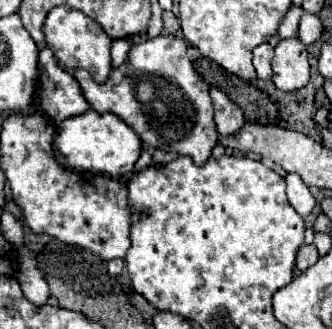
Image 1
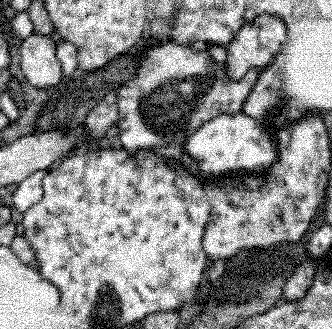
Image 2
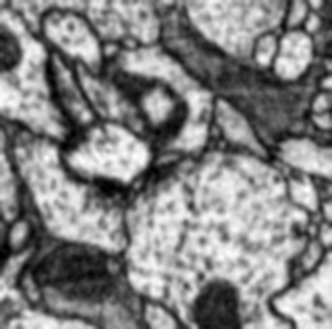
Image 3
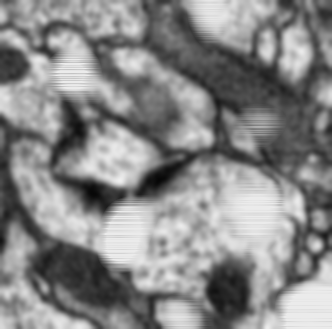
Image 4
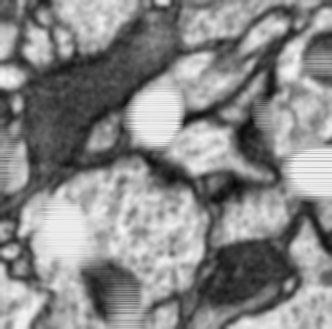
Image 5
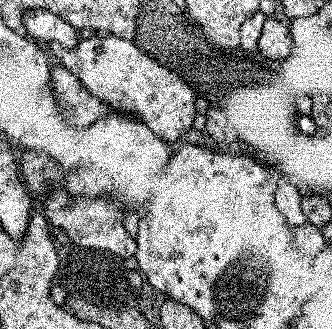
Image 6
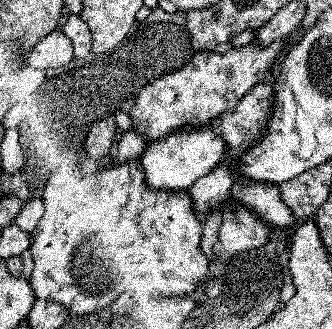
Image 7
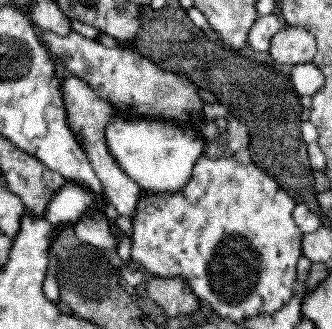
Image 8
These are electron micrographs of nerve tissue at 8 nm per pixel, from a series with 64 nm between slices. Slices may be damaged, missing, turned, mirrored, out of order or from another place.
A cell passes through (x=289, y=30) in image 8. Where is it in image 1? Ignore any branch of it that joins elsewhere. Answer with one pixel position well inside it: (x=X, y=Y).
(x=291, y=65)

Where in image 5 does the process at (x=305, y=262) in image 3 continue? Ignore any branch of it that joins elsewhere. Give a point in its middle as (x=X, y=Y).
(x=20, y=269)

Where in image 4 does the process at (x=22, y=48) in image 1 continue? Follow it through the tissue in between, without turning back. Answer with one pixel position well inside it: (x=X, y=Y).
(x=18, y=80)

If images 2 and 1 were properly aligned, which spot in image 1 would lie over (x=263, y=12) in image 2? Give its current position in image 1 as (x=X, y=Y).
(x=69, y=8)

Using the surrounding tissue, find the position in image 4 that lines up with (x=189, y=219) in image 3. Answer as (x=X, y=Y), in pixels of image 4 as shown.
(x=202, y=214)

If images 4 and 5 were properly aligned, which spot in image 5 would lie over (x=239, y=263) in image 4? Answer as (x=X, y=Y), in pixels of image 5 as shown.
(x=100, y=271)

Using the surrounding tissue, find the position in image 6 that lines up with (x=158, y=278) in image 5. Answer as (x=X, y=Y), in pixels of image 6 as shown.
(x=187, y=283)

